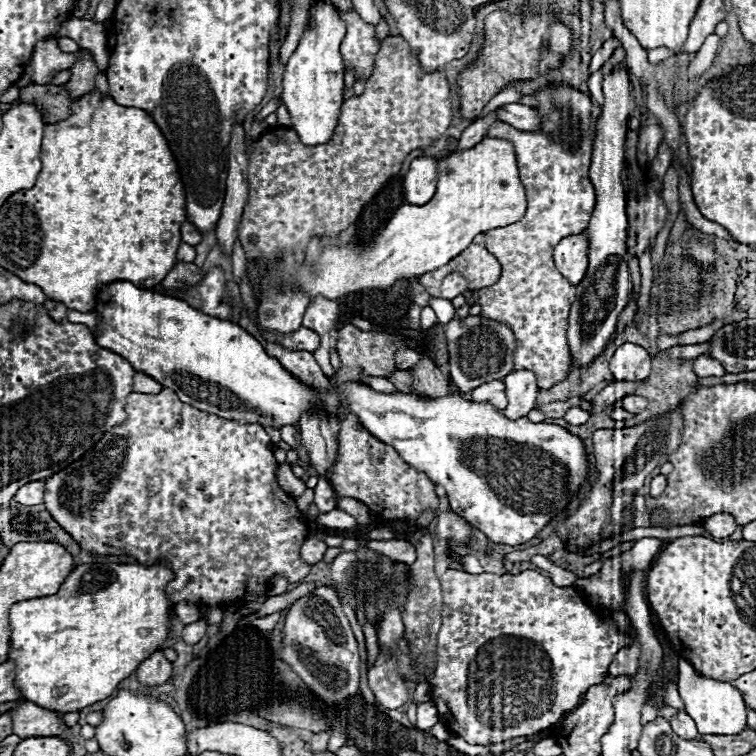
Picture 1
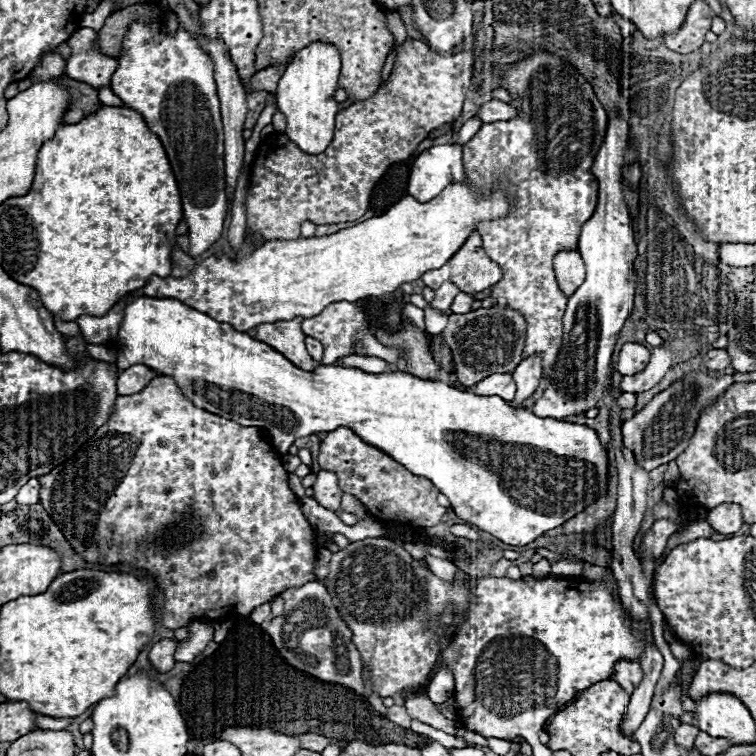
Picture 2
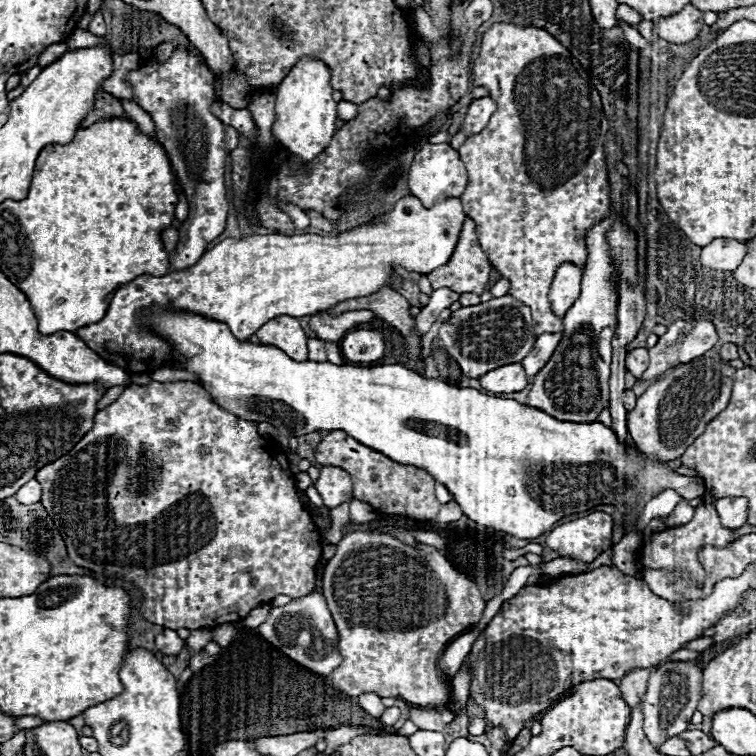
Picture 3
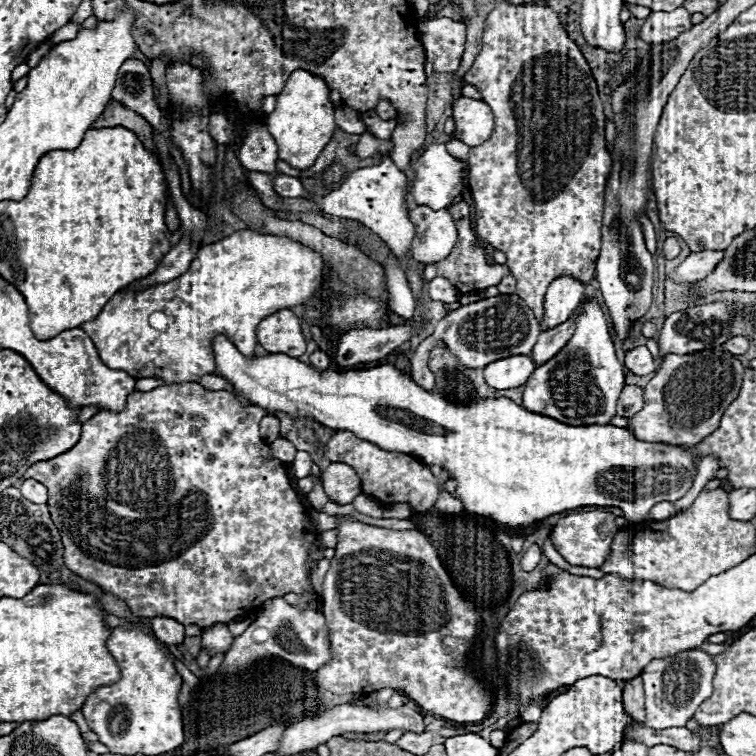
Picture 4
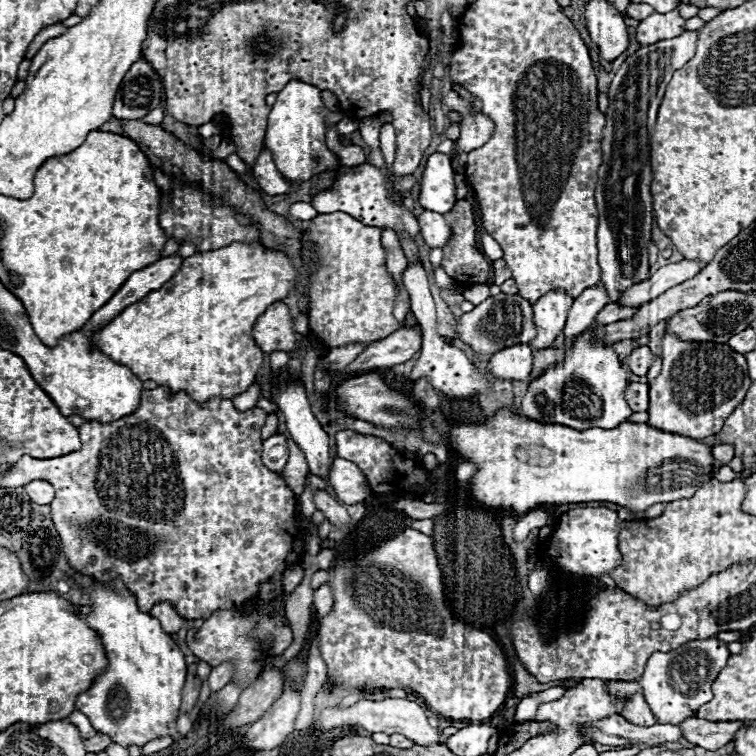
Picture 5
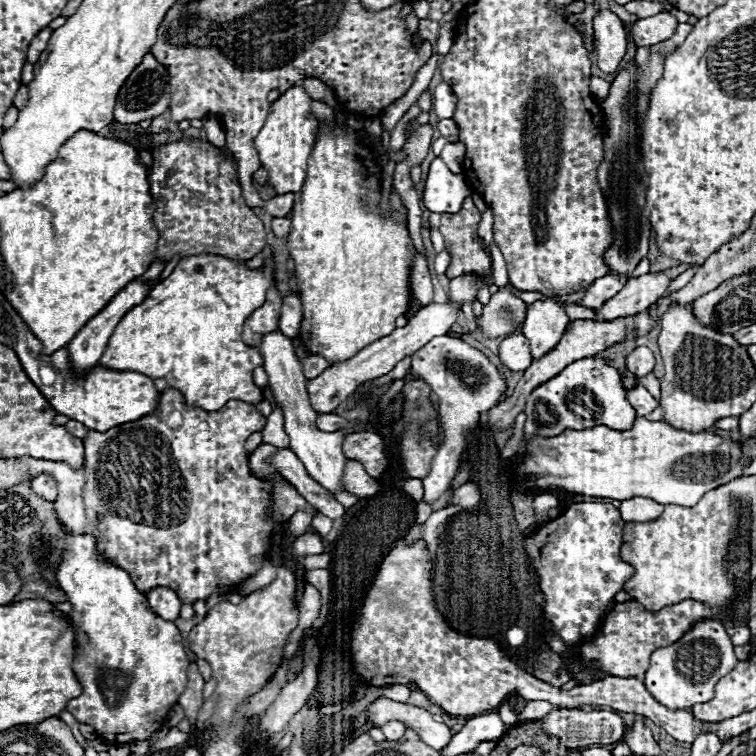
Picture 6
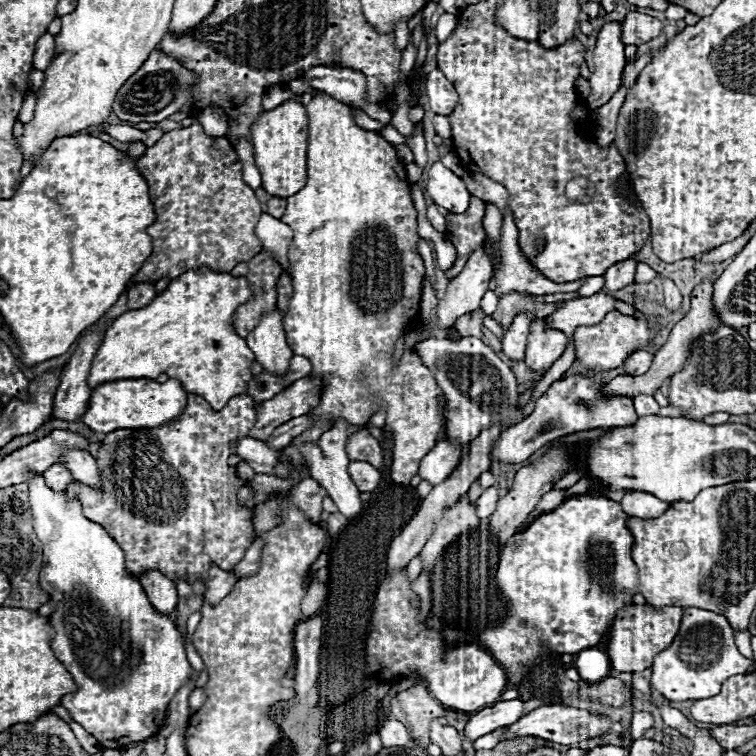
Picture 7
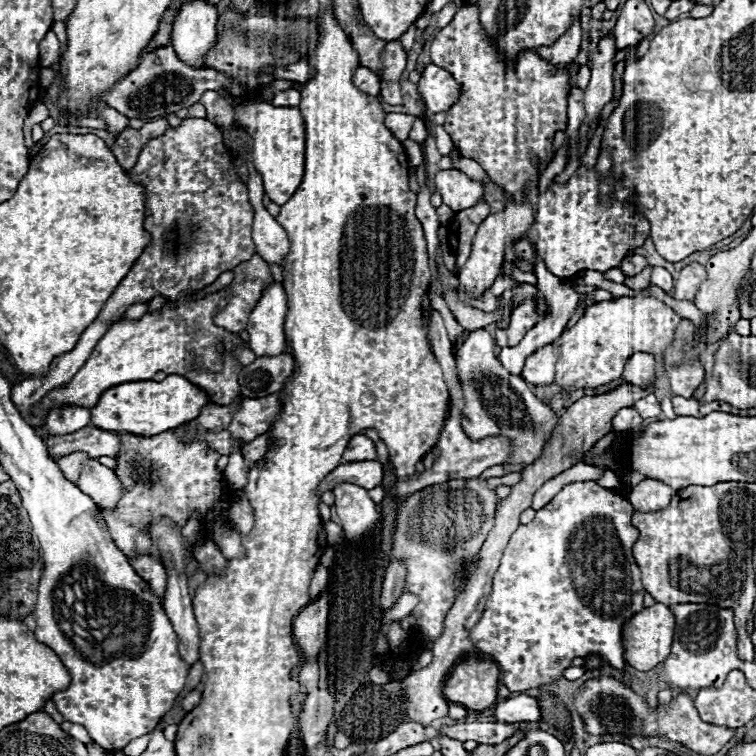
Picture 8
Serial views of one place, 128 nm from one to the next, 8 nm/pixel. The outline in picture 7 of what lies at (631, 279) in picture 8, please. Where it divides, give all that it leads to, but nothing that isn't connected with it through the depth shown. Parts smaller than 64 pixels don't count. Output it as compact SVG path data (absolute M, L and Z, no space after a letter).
M644 262L638 264L638 270L636 270L636 284L648 284L648 282L652 282L656 276L658 276L658 272L654 272L648 264L644 264Z

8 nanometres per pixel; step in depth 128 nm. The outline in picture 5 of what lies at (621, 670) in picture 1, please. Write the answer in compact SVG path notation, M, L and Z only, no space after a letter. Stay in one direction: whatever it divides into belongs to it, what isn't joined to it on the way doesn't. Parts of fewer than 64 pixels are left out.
M636 694L632 700L624 702L622 716L624 716L630 724L636 724L636 726L652 726L652 724L656 724L654 714L650 712L644 696L640 696L640 694Z

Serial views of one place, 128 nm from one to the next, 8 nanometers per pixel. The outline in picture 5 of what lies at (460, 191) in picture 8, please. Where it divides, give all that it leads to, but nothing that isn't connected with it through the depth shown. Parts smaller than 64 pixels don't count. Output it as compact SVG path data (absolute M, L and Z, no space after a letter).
M434 152L424 168L422 190L418 202L432 212L446 214L456 204L456 184L454 170L450 164L450 156L442 152Z

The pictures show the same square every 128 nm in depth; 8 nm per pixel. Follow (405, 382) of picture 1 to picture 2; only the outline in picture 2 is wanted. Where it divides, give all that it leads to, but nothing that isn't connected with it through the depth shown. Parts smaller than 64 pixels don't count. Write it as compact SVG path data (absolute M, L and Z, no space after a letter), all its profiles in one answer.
M352 354L352 356L344 356L344 358L338 358L338 362L346 364L346 366L354 366L354 368L362 368L364 372L372 372L372 374L380 374L380 372L390 372L390 366L376 358L376 356L358 356L358 354Z

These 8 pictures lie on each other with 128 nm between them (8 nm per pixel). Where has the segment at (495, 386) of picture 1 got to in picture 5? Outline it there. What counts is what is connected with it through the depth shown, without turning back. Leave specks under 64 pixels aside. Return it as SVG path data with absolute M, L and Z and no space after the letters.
M514 344L498 350L490 360L490 372L502 380L526 380L532 370L532 350L528 344Z

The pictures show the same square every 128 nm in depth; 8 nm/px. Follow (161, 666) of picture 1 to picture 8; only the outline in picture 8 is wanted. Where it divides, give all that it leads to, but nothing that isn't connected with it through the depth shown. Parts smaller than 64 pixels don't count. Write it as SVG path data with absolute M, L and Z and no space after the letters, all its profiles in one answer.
M136 554L136 556L130 556L128 560L132 568L142 578L146 578L146 582L150 582L150 588L158 594L158 598L162 598L166 590L166 572L164 572L162 562L152 554Z

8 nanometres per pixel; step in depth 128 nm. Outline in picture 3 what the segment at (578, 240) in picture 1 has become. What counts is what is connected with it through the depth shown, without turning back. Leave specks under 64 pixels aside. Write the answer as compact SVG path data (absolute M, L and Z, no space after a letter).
M562 264L556 270L552 288L550 288L550 304L556 316L564 316L568 308L576 302L580 294L580 280L582 280L582 270L574 264Z

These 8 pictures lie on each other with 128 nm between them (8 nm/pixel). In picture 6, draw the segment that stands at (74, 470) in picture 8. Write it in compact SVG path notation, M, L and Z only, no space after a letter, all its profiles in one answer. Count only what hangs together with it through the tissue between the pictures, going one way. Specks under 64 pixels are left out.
M40 474L40 476L32 478L30 484L32 484L32 490L38 496L42 496L44 500L48 500L48 502L54 502L56 500L56 480L54 480L54 476Z

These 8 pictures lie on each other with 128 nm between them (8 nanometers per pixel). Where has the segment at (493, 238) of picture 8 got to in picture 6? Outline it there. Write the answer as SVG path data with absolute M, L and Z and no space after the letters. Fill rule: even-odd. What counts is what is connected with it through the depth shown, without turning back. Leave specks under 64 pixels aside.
M462 274L454 280L450 280L450 298L444 304L428 304L422 310L416 312L414 318L408 320L408 324L404 328L396 328L390 336L380 338L378 342L366 346L364 350L360 350L356 356L346 362L335 364L326 368L318 378L312 378L306 382L306 390L310 396L310 404L312 410L318 414L328 414L334 408L338 408L344 400L352 396L356 392L356 388L360 388L364 382L370 382L374 378L380 378L384 374L388 374L404 356L414 354L416 350L420 350L426 342L430 342L436 336L444 336L448 334L450 326L458 320L458 312L460 312L460 304L472 304L476 302L476 294L480 288L488 286L488 276L484 274ZM274 406L272 414L266 418L266 426L262 428L262 442L274 444L278 448L290 448L289 437L284 431L284 414L280 406Z

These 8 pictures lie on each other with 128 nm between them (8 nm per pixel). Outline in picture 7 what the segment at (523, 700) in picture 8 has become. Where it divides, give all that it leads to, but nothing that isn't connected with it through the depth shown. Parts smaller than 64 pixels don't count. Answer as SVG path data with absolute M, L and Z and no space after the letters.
M500 700L496 702L496 706L490 706L490 708L484 708L480 710L478 714L474 714L468 724L466 724L466 738L470 742L474 742L476 738L496 730L496 728L502 728L502 726L508 726L510 722L516 722L520 716L524 714L524 702L522 700Z

